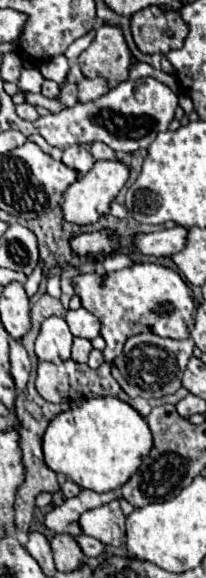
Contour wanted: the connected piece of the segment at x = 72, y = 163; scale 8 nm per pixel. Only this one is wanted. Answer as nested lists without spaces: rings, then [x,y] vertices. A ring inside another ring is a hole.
[[[69,145],[69,147],[65,147],[61,161],[67,167],[75,169],[79,175],[85,175],[93,167],[93,163],[95,163],[91,153],[83,145]]]

